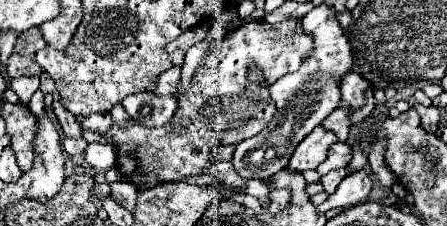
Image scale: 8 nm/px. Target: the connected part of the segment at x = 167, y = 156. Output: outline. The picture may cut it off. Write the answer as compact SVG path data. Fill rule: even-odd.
M300 17L276 25L266 21L242 23L222 41L210 43L206 59L192 77L190 89L178 97L178 111L174 117L186 123L184 135L168 133L167 124L148 128L138 123L130 123L126 129L112 127L106 133L118 143L118 167L124 181L146 189L160 185L160 181L166 183L198 175L212 163L212 149L216 145L238 145L258 135L276 115L268 87L282 75L296 71L312 49L314 39L302 31ZM250 61L262 71L264 83L248 81Z

